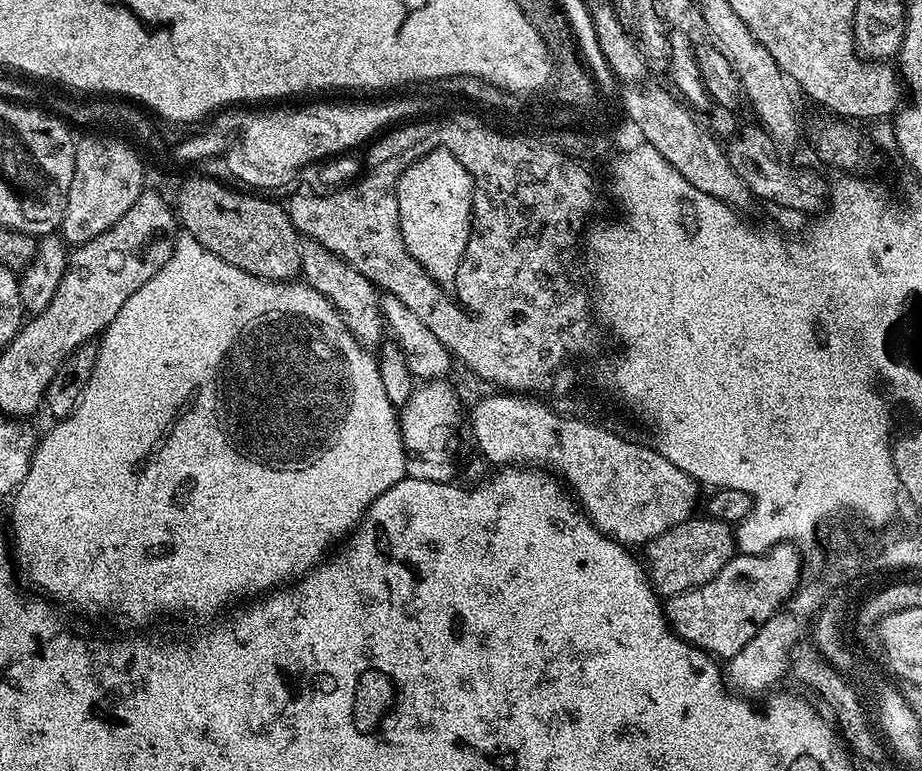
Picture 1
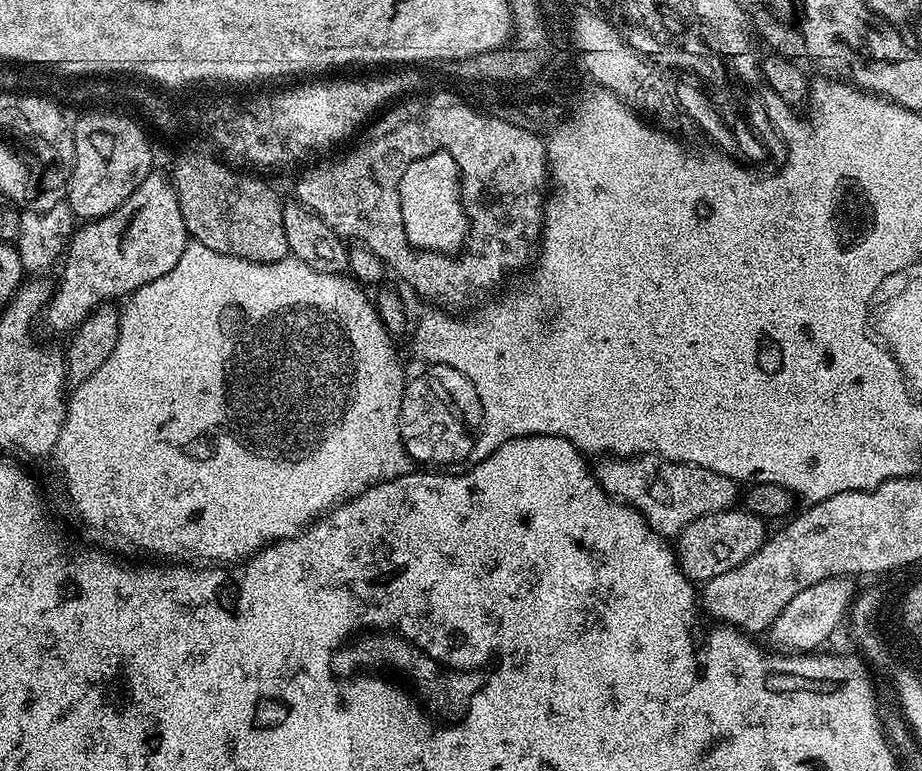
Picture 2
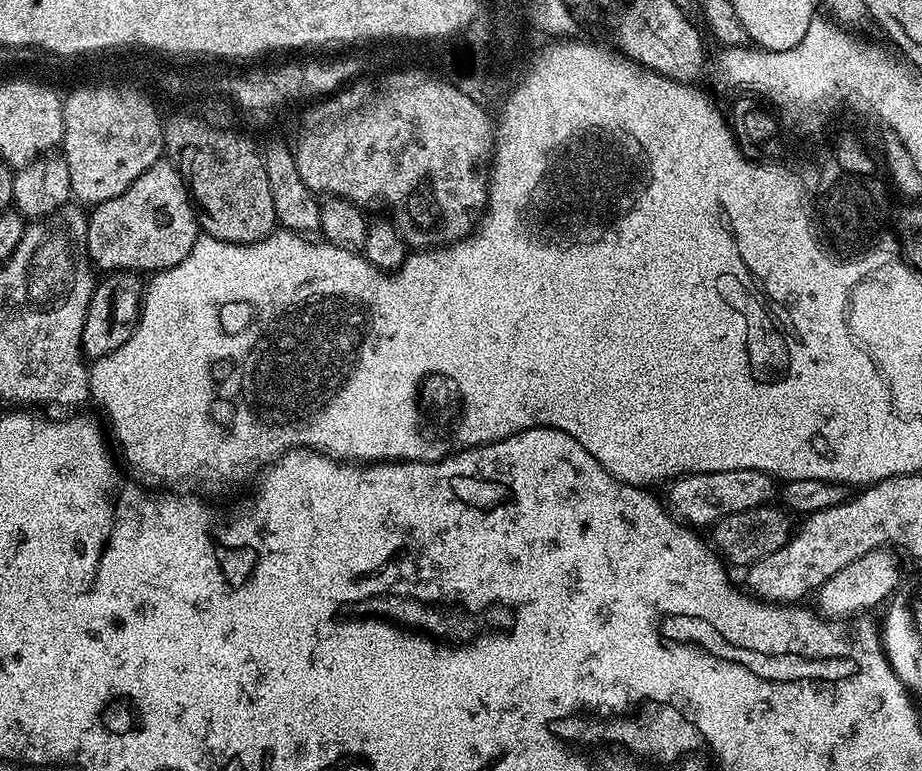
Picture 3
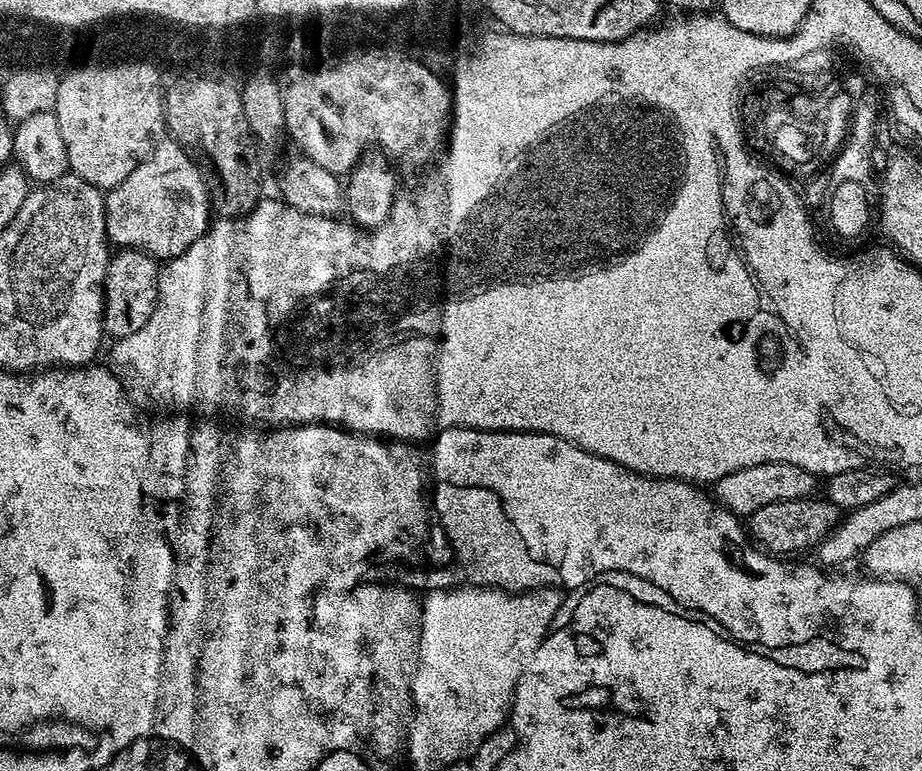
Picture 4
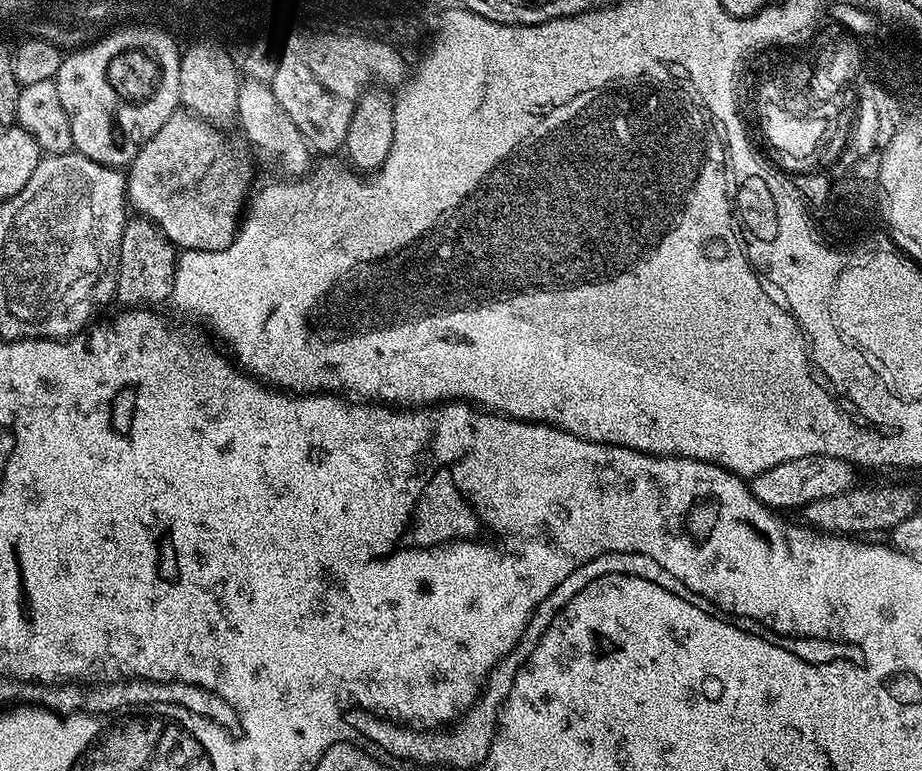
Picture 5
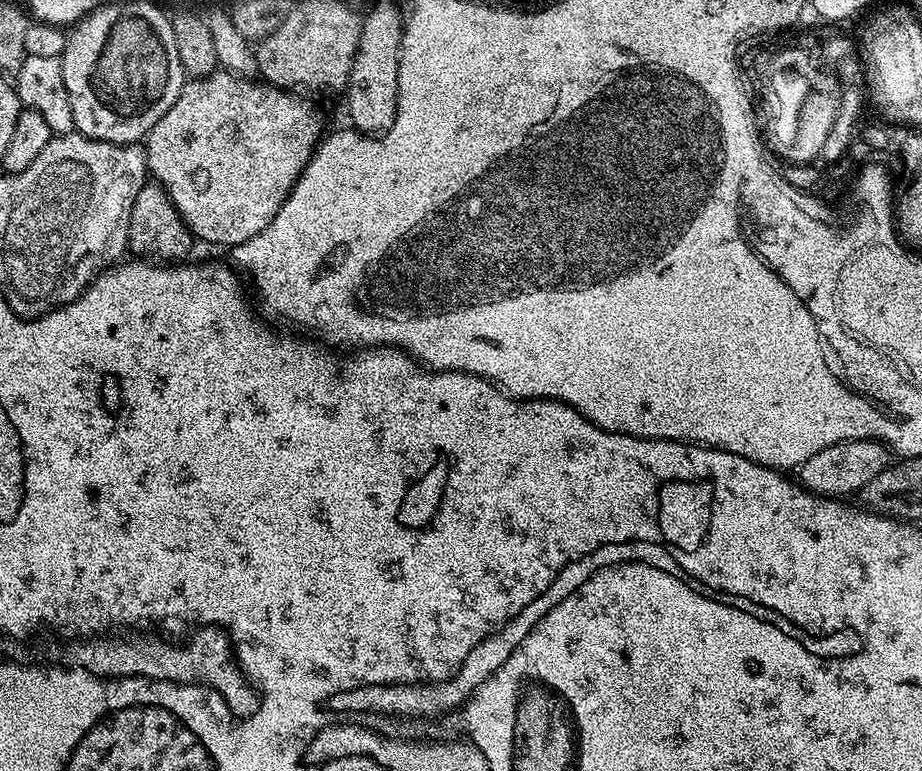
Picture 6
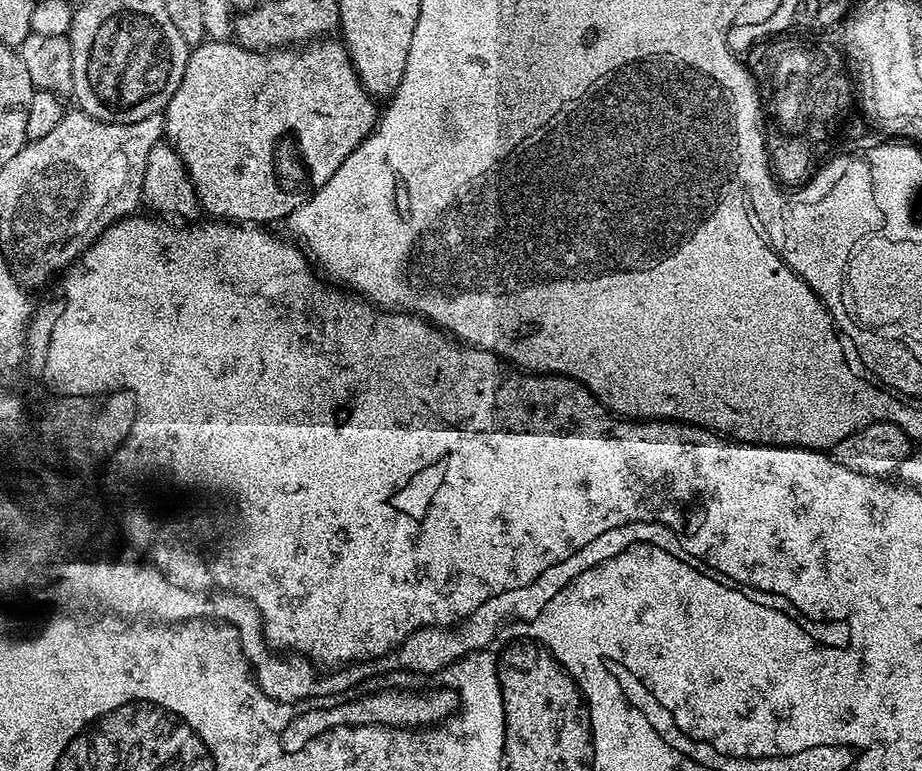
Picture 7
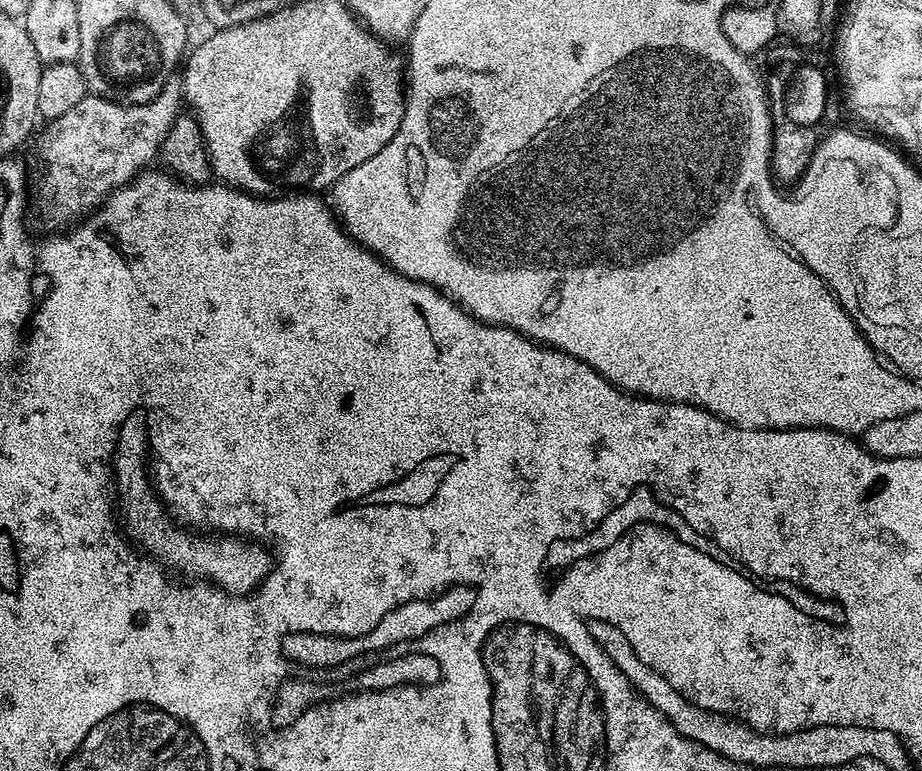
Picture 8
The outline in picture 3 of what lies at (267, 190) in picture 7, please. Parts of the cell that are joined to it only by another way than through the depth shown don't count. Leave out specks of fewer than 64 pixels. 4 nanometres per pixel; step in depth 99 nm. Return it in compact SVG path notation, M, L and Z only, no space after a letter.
M160 159L118 198L95 205L88 216L88 256L101 273L131 270L155 274L190 254L198 235L198 212L176 165Z

